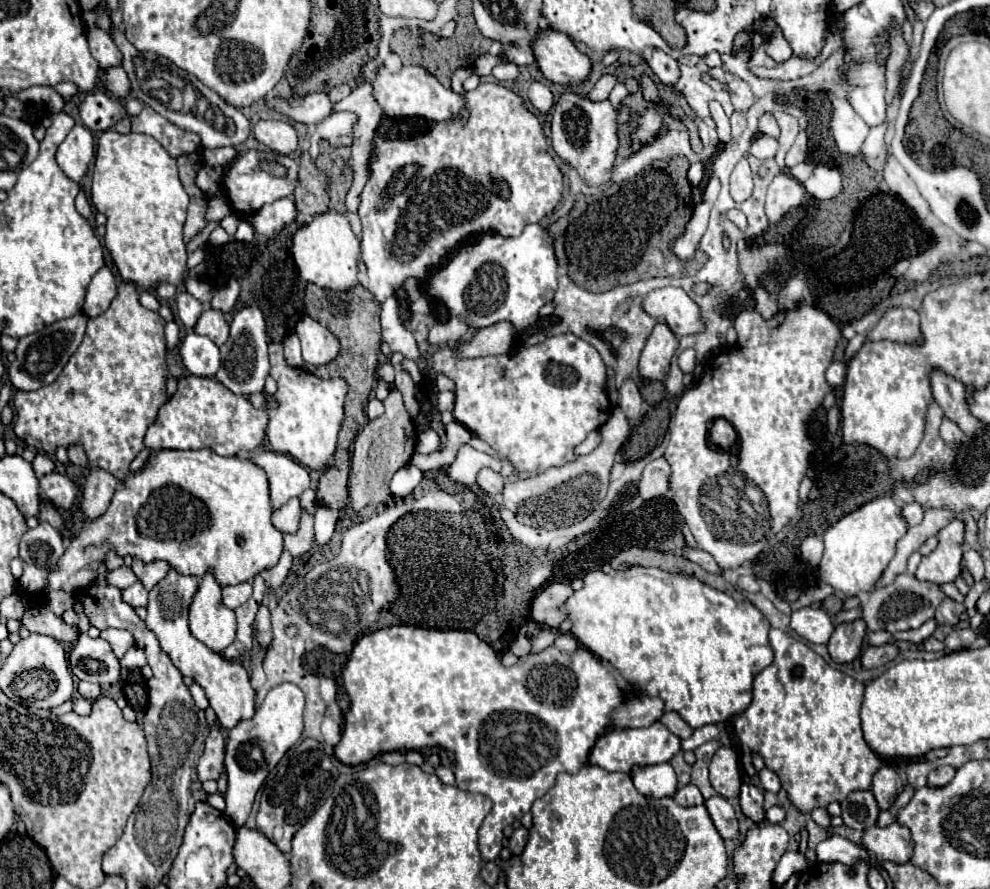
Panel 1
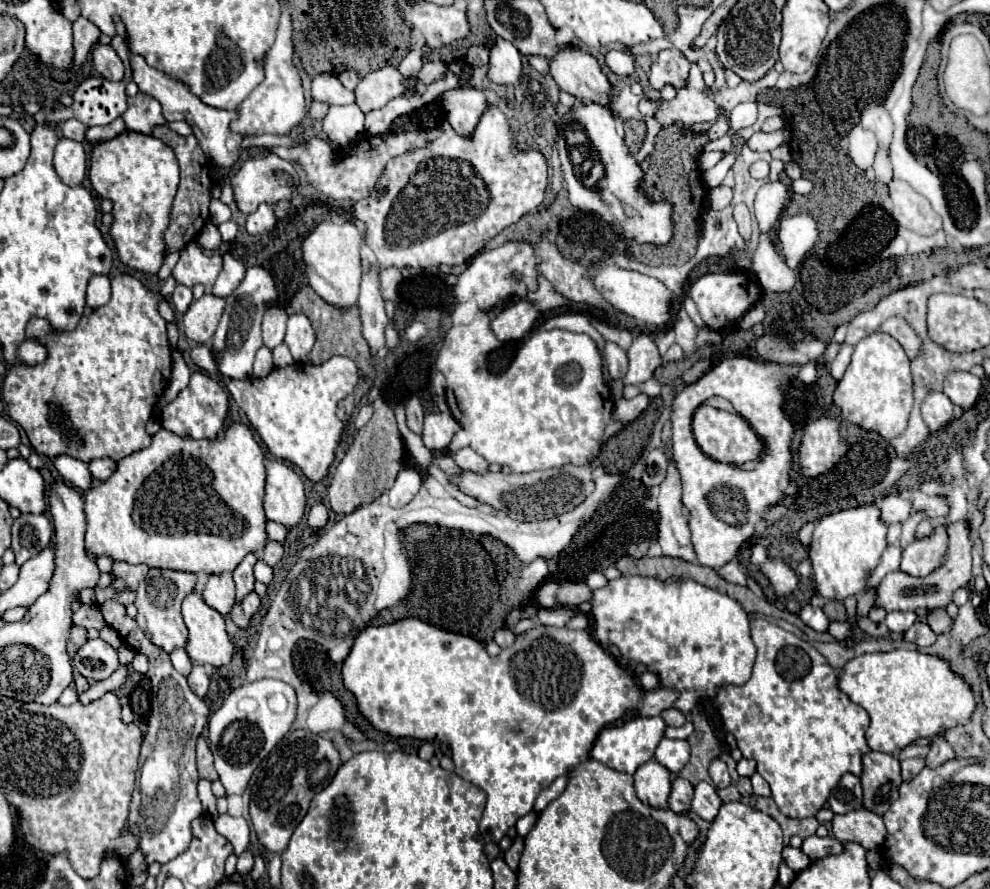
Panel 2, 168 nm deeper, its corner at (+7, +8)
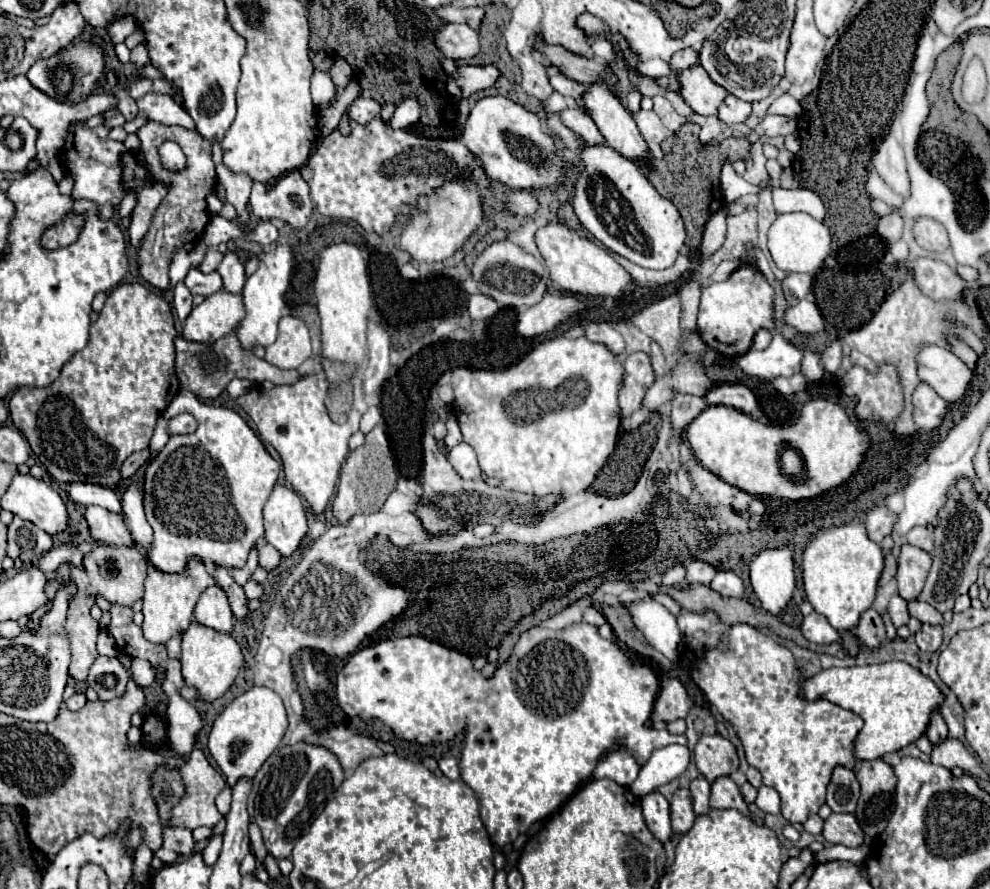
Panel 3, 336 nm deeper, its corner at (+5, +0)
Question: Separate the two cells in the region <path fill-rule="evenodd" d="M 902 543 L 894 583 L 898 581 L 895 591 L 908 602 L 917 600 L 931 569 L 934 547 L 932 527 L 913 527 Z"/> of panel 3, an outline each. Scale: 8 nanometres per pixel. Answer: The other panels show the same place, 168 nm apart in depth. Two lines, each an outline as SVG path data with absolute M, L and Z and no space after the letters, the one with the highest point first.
M916 526L907 533L904 540L909 545L919 547L928 553L932 553L934 547L934 534L932 527Z
M903 541L901 552L897 558L897 572L894 583L898 581L895 591L906 601L917 600L923 591L928 578L933 557L931 553L909 545Z

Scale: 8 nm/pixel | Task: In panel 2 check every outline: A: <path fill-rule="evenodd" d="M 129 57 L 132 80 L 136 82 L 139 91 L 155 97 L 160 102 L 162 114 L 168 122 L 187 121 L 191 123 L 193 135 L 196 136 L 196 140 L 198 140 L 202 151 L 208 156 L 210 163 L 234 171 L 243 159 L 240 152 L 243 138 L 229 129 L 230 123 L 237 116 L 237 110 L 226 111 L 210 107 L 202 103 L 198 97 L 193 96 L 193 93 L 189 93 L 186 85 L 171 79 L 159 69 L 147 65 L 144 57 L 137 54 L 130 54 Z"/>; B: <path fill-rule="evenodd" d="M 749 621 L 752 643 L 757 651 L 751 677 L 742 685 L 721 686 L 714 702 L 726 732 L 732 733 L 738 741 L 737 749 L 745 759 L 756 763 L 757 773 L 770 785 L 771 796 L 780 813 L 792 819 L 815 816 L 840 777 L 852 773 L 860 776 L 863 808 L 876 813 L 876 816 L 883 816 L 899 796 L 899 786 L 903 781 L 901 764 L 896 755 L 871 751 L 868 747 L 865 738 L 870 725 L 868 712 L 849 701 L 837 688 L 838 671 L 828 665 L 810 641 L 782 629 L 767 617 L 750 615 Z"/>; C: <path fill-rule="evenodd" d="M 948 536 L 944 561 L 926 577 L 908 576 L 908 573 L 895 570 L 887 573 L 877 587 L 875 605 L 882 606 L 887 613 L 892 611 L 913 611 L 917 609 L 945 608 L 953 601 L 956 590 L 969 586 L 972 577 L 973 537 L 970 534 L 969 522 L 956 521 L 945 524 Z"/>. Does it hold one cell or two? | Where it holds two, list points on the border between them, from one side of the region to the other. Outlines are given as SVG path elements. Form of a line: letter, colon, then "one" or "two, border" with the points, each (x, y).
A: one
B: two, border (870, 751), (861, 758), (862, 770), (860, 775)
C: one

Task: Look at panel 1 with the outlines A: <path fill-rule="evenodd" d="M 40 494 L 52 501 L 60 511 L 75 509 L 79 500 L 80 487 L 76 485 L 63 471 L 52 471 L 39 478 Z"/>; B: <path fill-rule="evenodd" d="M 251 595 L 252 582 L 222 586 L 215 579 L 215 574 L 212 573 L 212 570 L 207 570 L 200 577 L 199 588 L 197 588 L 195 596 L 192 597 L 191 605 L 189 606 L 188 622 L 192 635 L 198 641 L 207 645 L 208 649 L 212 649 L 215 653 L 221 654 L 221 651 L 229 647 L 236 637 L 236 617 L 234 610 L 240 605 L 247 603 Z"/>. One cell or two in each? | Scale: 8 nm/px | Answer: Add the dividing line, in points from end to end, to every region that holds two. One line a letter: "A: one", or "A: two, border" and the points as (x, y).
A: one
B: two, border (222, 586), (222, 602), (234, 609)

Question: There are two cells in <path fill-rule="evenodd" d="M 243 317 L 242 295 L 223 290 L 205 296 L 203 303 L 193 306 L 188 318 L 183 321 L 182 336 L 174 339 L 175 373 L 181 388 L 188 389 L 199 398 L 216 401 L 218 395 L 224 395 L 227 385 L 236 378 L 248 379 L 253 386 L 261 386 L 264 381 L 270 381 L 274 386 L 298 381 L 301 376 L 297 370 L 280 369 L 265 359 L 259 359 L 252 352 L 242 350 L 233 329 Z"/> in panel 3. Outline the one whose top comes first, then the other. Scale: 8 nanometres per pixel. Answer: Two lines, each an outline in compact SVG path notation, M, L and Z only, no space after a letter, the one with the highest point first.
M219 290L205 296L200 305L193 306L183 321L182 336L188 341L212 344L233 332L243 317L242 295Z
M233 332L212 344L188 341L183 336L175 338L177 379L181 388L188 389L199 398L218 400L218 395L220 393L224 395L227 385L236 378L248 379L253 386L261 386L264 381L270 381L276 386L295 383L301 377L297 370L280 369L265 359L259 359L252 352L242 350L242 346Z

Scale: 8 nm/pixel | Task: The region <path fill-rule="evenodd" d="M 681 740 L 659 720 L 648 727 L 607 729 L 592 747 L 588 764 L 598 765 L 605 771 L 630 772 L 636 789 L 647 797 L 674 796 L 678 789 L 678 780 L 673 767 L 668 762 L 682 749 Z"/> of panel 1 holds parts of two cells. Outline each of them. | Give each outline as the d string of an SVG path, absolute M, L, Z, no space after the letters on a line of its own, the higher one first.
M659 720L648 727L607 729L592 747L588 764L598 765L605 771L630 772L632 766L636 764L644 766L669 762L682 749L681 740Z
M668 762L654 765L634 765L630 775L639 793L647 797L660 798L674 796L678 789L673 767Z

